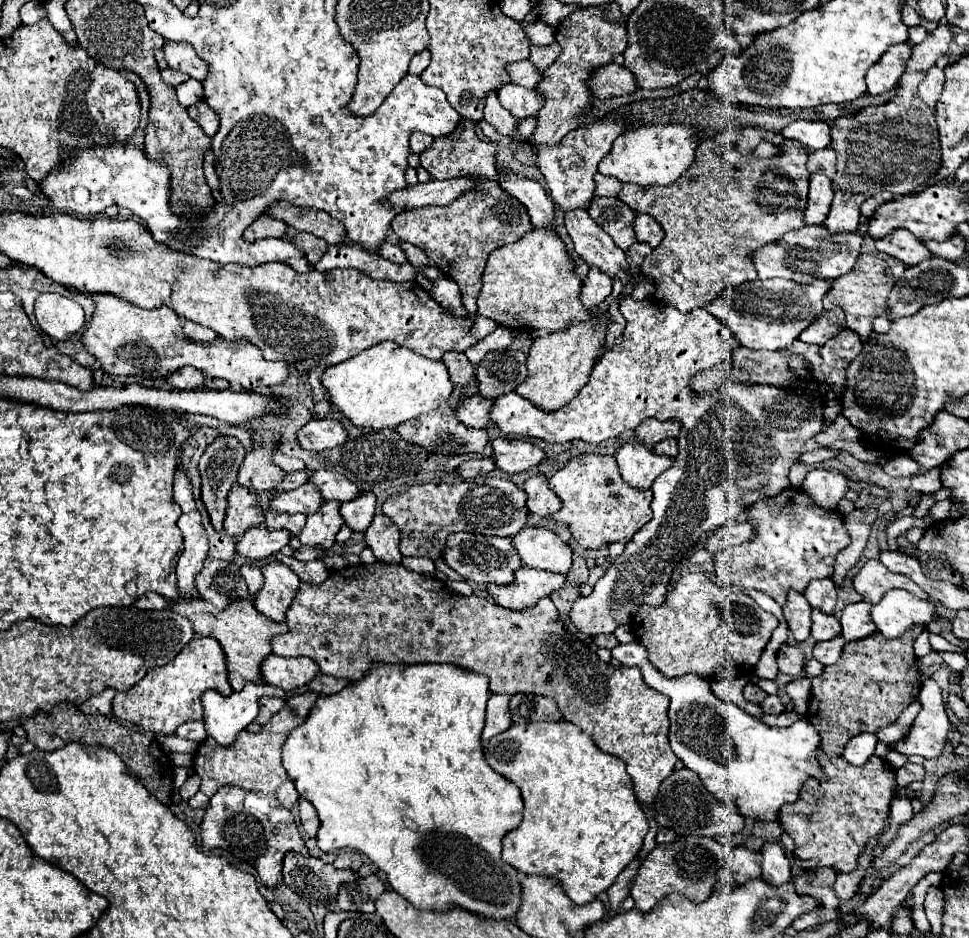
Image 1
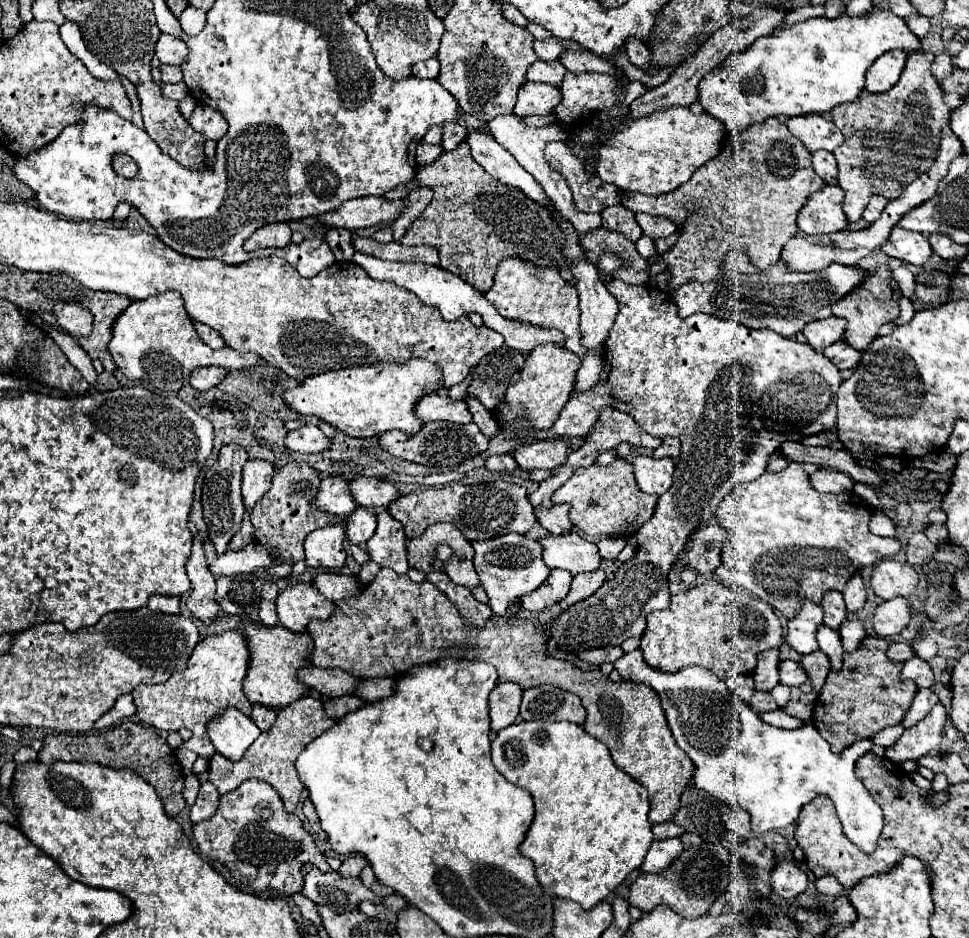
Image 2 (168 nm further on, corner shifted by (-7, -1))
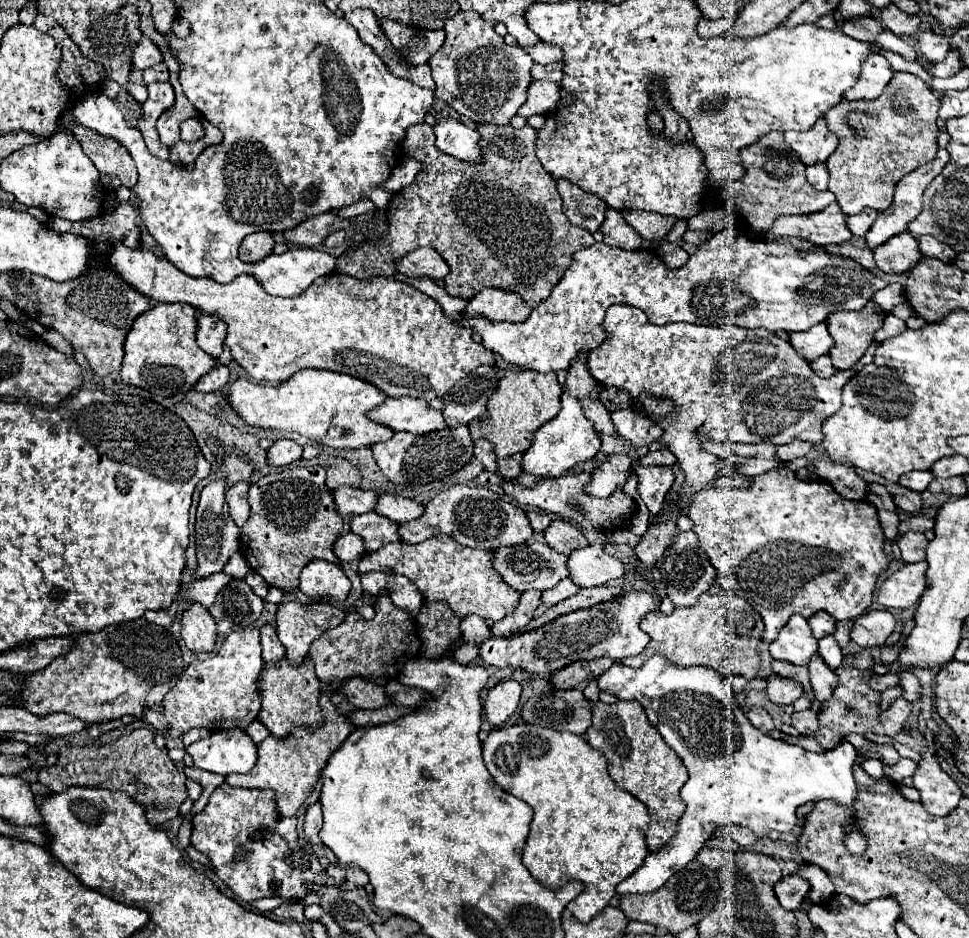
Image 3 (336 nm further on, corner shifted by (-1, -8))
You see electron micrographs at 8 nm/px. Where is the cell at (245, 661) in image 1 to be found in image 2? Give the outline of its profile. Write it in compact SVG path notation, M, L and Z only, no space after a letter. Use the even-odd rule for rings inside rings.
M249 622L241 628L247 636L247 646L251 650L251 662L249 662L249 672L243 682L243 692L253 704L263 704L271 706L275 710L287 708L291 702L303 698L309 692L309 686L299 682L297 672L305 666L311 664L307 660L313 650L313 638L305 634L293 634L285 630L283 626L275 626L275 630L267 630L267 626Z

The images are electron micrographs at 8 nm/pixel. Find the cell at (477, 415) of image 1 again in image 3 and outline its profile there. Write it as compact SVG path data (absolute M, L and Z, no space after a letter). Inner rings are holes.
M389 397L385 403L369 411L369 417L395 431L429 433L429 431L445 429L445 419L441 417L441 413L431 409L429 403L423 399Z

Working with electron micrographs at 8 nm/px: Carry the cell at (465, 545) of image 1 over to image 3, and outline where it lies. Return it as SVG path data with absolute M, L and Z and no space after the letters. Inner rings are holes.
M537 541L513 545L513 547L497 547L493 551L493 569L497 569L497 575L501 579L505 579L505 583L511 589L517 589L519 593L523 593L527 589L545 591L545 589L551 589L553 585L557 585L561 579L569 577L565 561L567 561L567 555L557 553L547 543L537 543Z

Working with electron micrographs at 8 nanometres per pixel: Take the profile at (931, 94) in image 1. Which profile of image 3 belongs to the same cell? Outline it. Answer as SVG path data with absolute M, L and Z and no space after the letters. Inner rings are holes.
M937 33L919 35L919 47L929 63L941 61L941 57L945 57L945 53L949 53L949 49L951 49L949 39L945 35L937 35Z

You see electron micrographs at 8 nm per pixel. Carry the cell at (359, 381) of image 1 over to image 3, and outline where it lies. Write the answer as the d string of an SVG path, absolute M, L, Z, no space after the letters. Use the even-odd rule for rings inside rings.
M303 369L293 375L293 379L281 385L253 383L249 379L237 379L229 385L227 399L231 407L253 427L295 431L317 445L329 447L369 447L379 441L389 441L395 433L385 429L375 421L369 421L367 411L375 409L385 401L385 393L367 381L355 379L345 373L323 371L323 369Z

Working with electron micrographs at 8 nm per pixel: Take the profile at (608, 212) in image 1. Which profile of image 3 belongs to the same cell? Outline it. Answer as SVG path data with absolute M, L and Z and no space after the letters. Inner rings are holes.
M607 209L605 221L601 225L601 233L605 245L613 245L621 249L639 249L643 241L639 233L621 217L621 211L615 209Z

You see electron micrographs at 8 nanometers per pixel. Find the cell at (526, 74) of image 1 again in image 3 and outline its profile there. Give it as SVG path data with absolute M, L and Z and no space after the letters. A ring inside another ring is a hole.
M555 63L555 65L533 65L531 77L533 77L533 79L547 79L547 81L561 83L563 65L561 65L561 63Z

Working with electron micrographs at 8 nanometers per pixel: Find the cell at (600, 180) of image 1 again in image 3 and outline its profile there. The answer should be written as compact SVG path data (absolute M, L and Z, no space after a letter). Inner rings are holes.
M565 179L557 181L557 189L563 197L563 211L565 211L567 219L577 227L583 227L583 229L595 233L605 219L607 205L595 193L583 191L581 187L577 187Z

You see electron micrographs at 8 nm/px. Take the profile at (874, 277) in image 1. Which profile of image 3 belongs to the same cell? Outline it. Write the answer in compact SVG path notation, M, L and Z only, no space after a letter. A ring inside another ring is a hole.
M871 299L859 311L837 311L827 317L827 329L835 339L829 355L835 369L851 369L873 343L875 331L883 327L887 313Z

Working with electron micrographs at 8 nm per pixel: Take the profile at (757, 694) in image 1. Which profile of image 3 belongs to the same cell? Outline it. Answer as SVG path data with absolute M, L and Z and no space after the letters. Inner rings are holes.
M749 707L749 709L747 709L747 717L749 717L749 721L751 721L757 729L761 729L763 733L775 729L773 719L769 717L769 713L767 713L763 707Z

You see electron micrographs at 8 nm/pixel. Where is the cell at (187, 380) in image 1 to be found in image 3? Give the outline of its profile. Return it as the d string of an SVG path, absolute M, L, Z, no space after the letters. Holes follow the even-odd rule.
M219 365L217 369L213 369L207 375L203 375L197 381L195 389L203 391L203 393L215 393L215 391L223 389L227 385L227 381L229 381L229 369L225 365Z

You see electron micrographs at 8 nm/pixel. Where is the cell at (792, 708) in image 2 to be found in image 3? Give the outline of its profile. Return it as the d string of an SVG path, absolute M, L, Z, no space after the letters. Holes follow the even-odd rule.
M813 709L807 711L795 711L791 715L791 725L801 733L801 735L813 735L817 731L817 713Z

